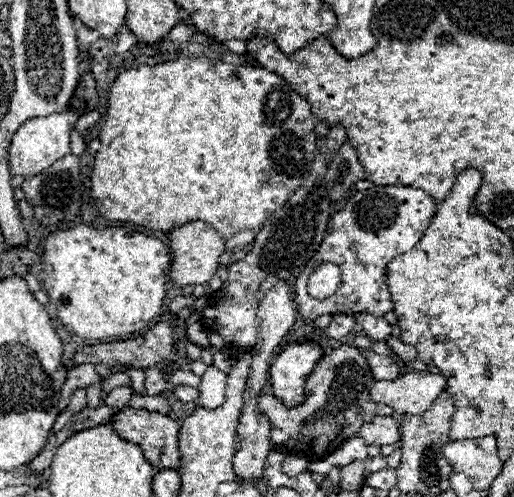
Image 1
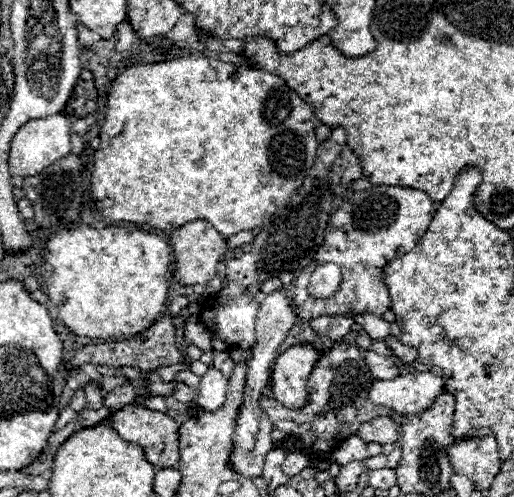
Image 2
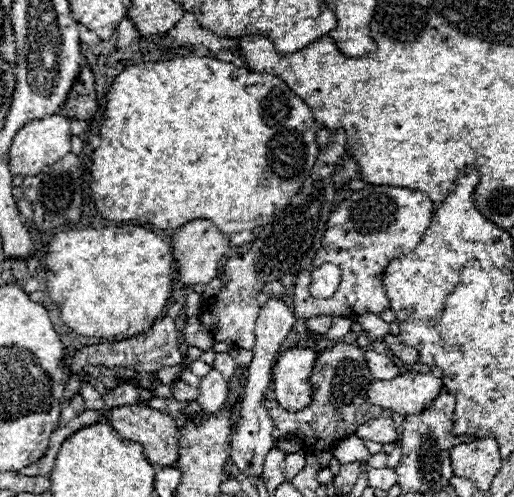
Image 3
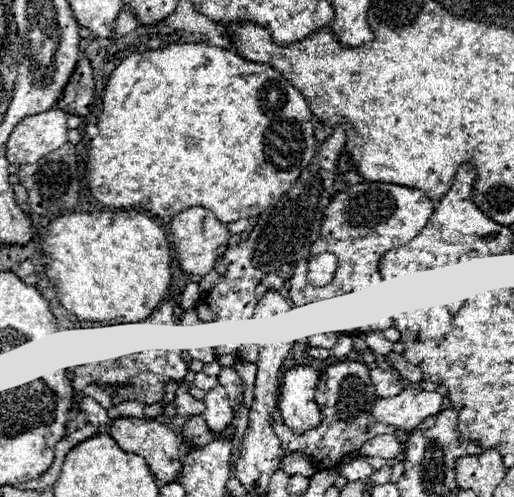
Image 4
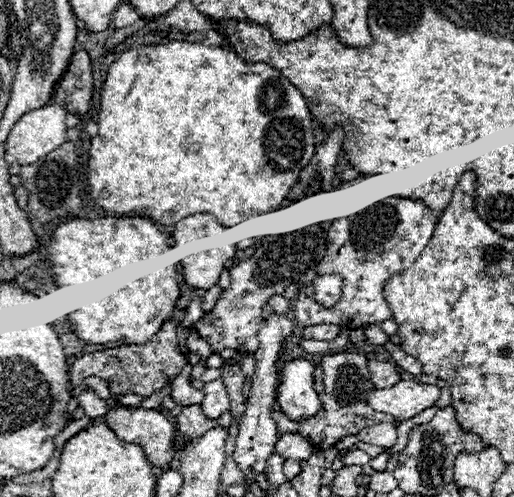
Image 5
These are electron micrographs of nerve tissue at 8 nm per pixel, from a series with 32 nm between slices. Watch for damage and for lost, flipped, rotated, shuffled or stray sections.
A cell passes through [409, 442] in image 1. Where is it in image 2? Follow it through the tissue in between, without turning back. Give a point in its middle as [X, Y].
[425, 469]

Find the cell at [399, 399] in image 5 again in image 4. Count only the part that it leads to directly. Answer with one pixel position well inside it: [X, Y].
[408, 410]

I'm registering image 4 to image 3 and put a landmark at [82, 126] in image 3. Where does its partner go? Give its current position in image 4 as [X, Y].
[80, 119]

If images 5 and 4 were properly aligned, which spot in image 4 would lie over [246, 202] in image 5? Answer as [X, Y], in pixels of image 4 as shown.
[245, 197]

